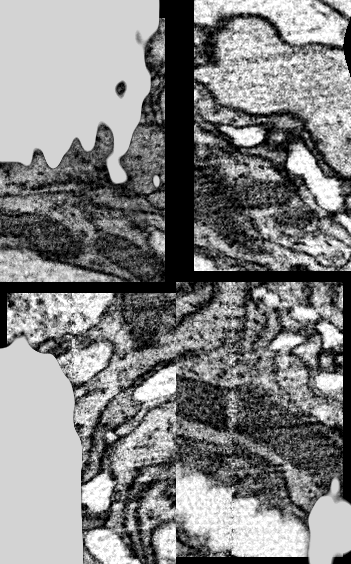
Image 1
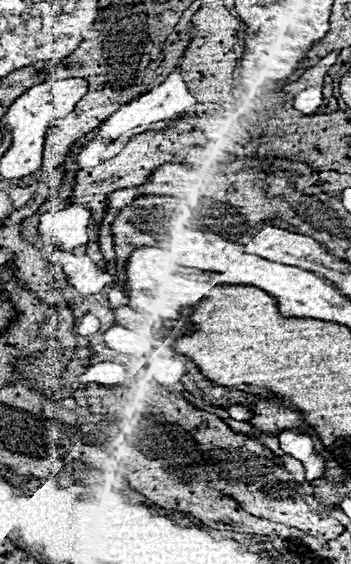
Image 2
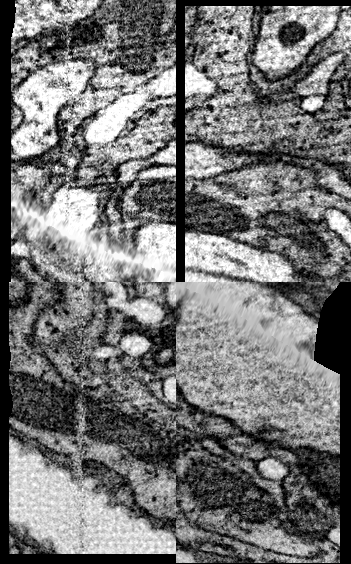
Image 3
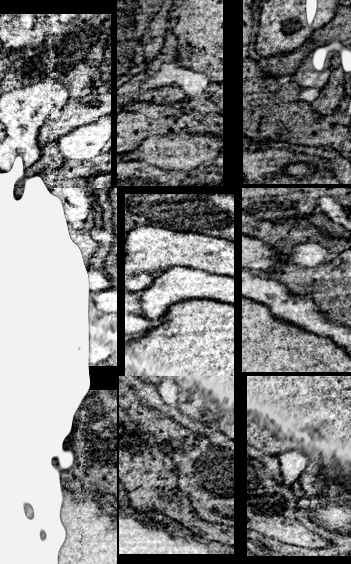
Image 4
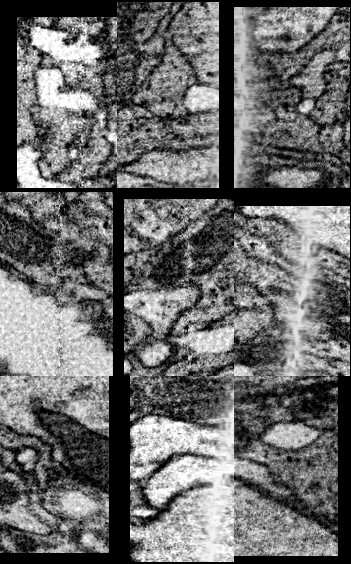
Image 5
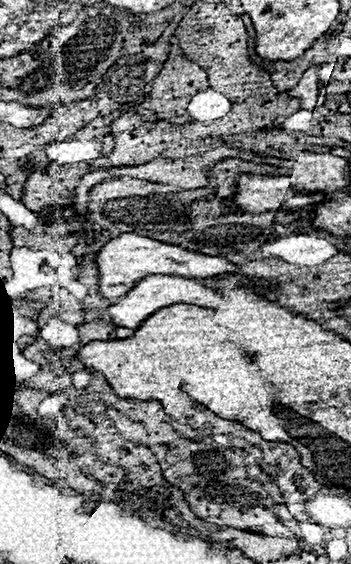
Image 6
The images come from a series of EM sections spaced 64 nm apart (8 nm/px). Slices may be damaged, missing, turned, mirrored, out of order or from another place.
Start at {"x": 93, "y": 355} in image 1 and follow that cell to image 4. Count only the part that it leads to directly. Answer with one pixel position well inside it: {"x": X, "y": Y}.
{"x": 24, "y": 111}

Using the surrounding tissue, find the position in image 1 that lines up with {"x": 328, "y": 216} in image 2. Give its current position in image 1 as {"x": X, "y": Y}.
{"x": 128, "y": 254}

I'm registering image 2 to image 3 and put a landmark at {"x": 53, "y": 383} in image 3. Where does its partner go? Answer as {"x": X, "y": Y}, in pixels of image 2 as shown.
{"x": 23, "y": 410}

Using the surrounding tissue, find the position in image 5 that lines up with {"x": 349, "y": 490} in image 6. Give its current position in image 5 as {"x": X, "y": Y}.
{"x": 100, "y": 485}

